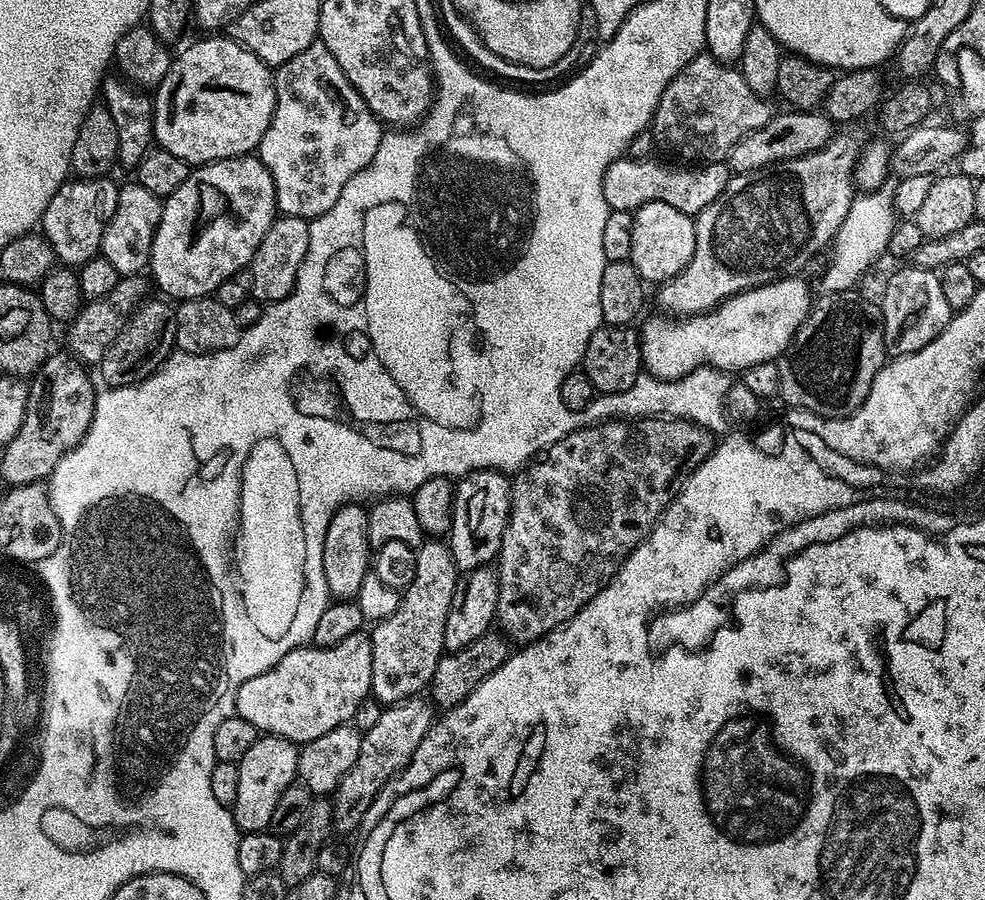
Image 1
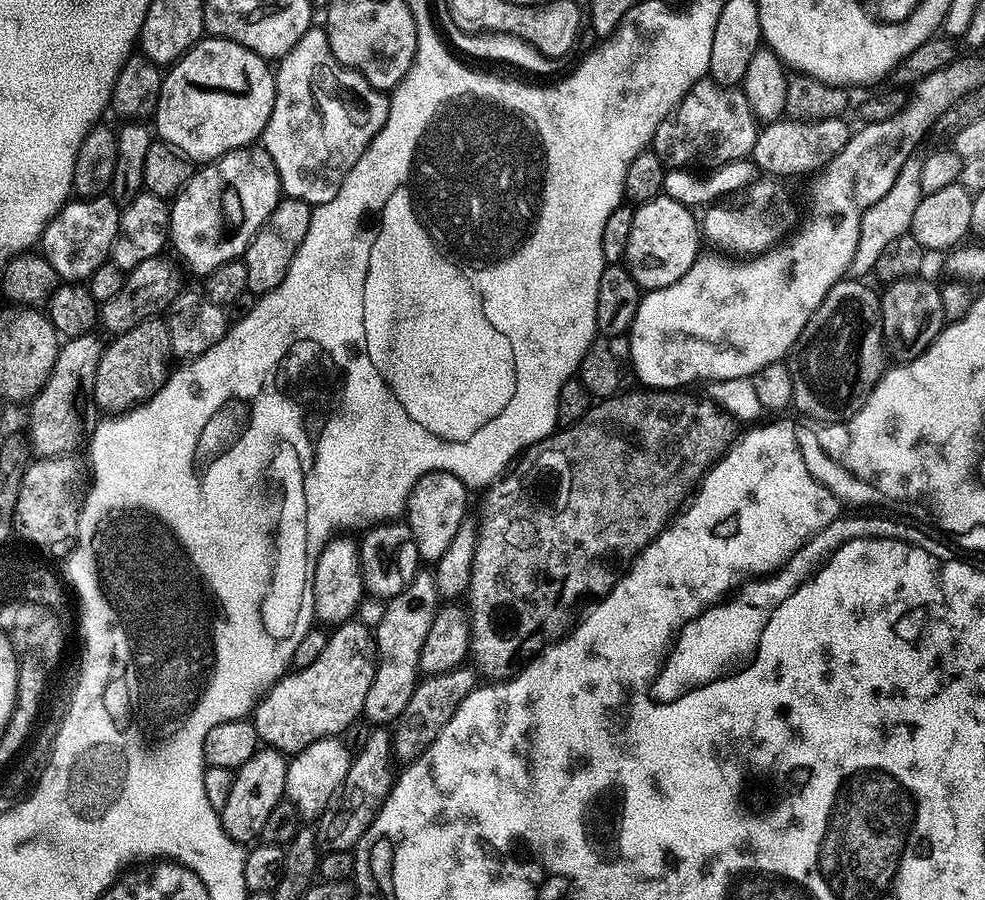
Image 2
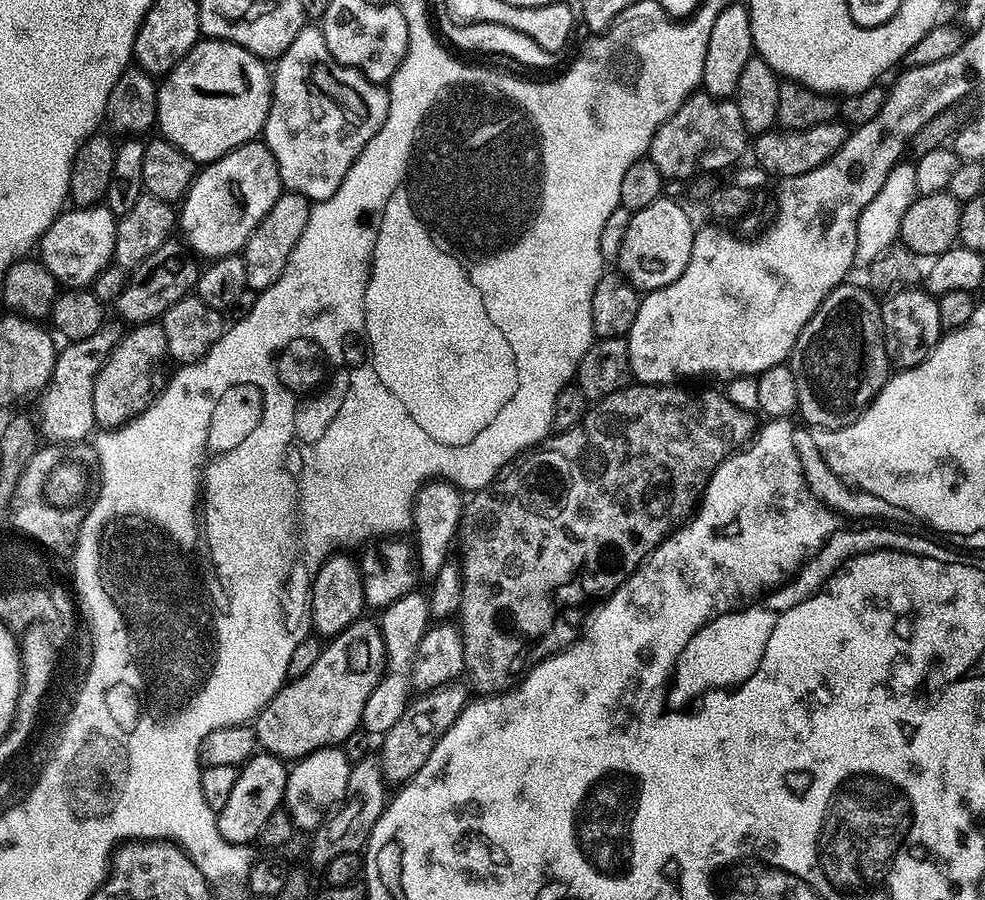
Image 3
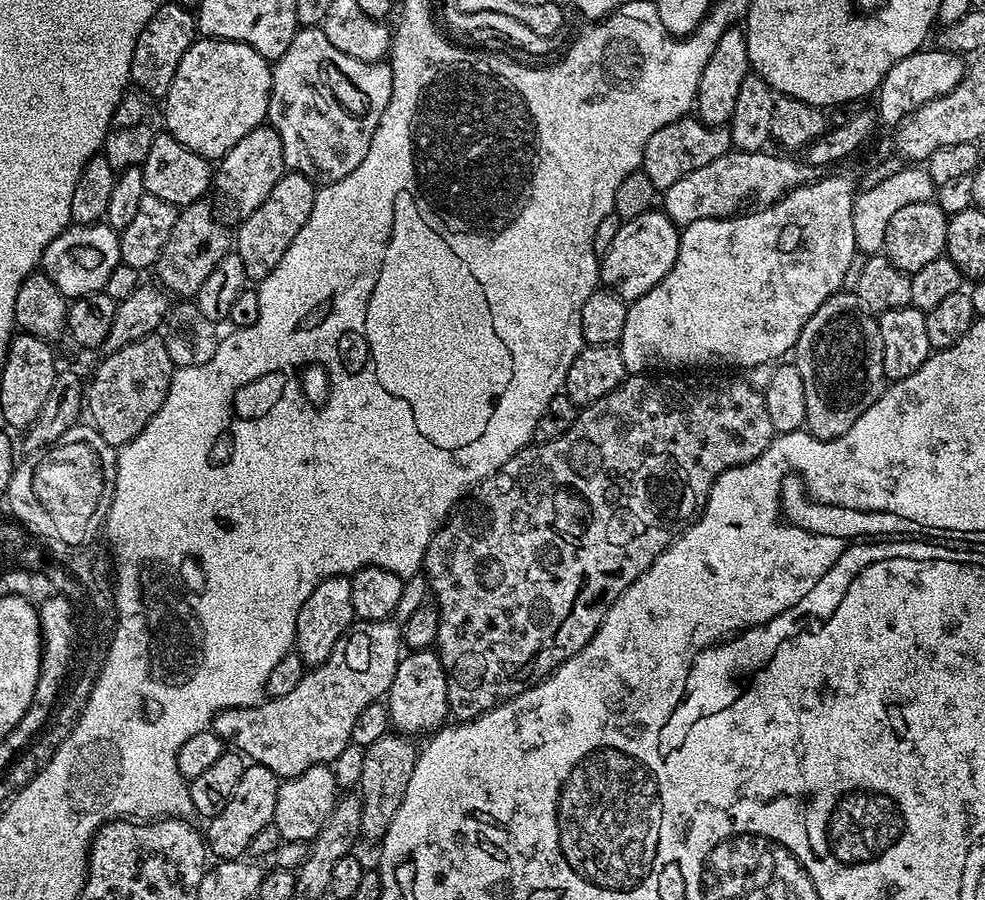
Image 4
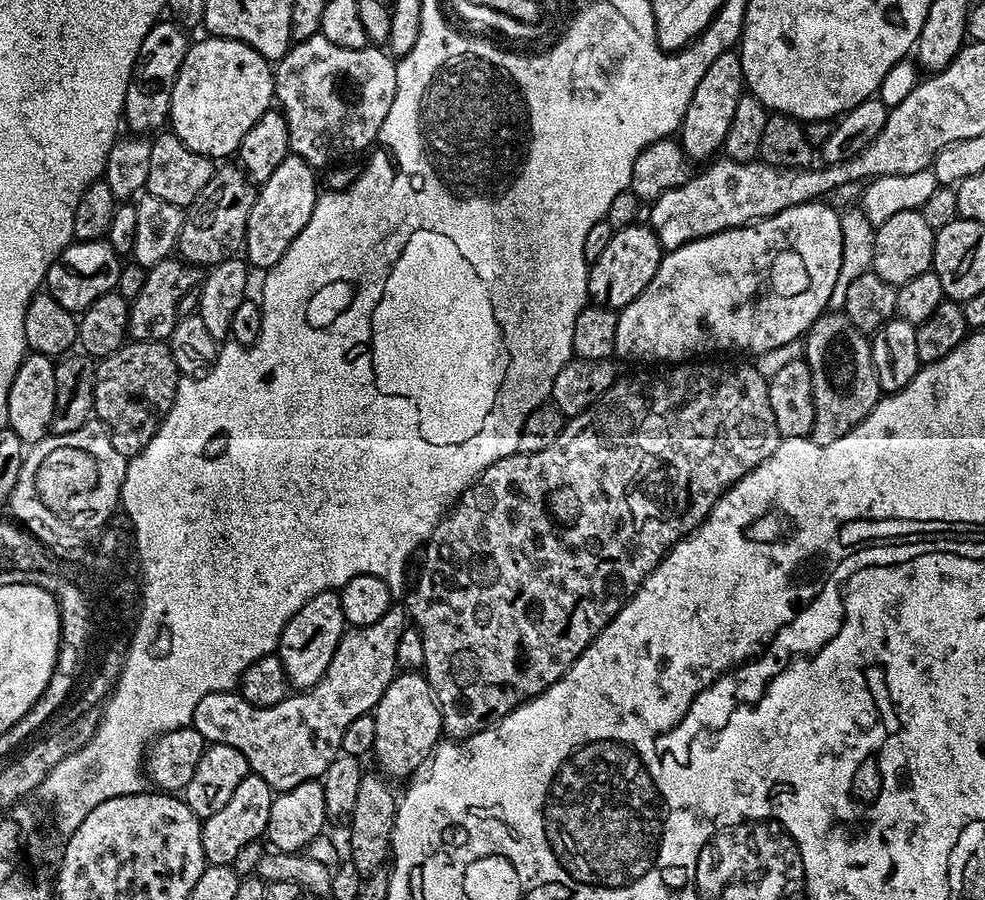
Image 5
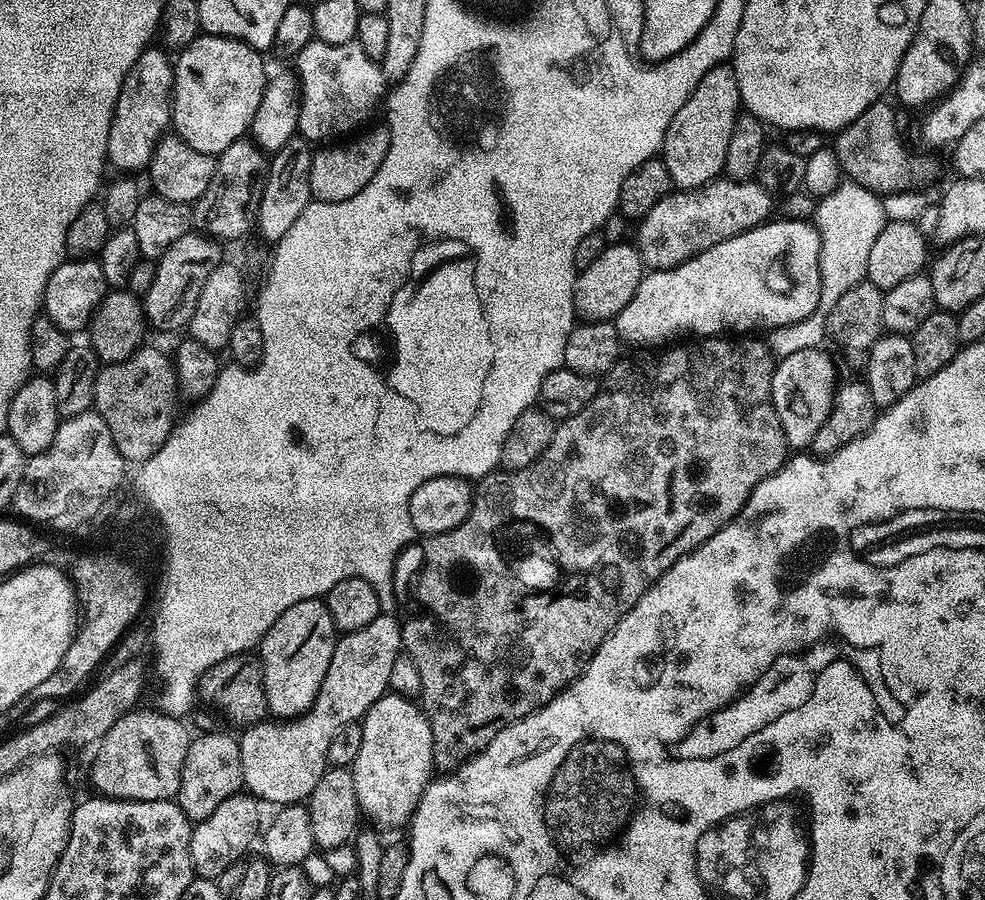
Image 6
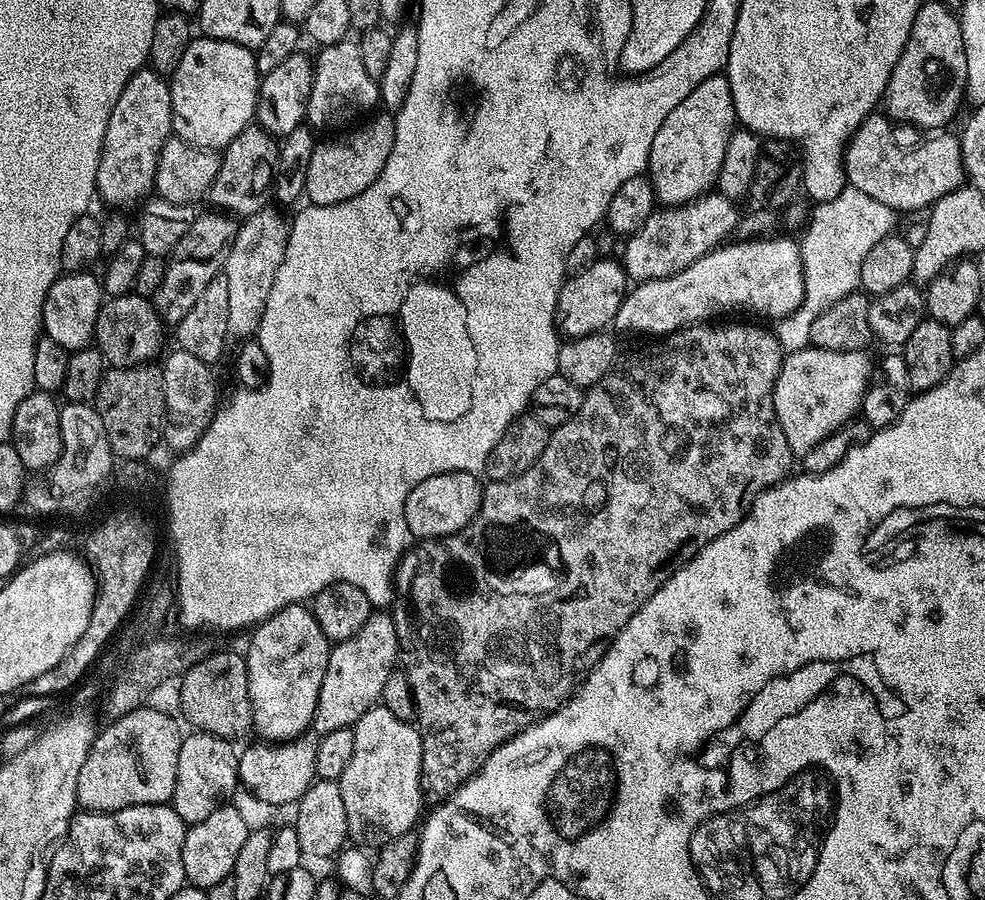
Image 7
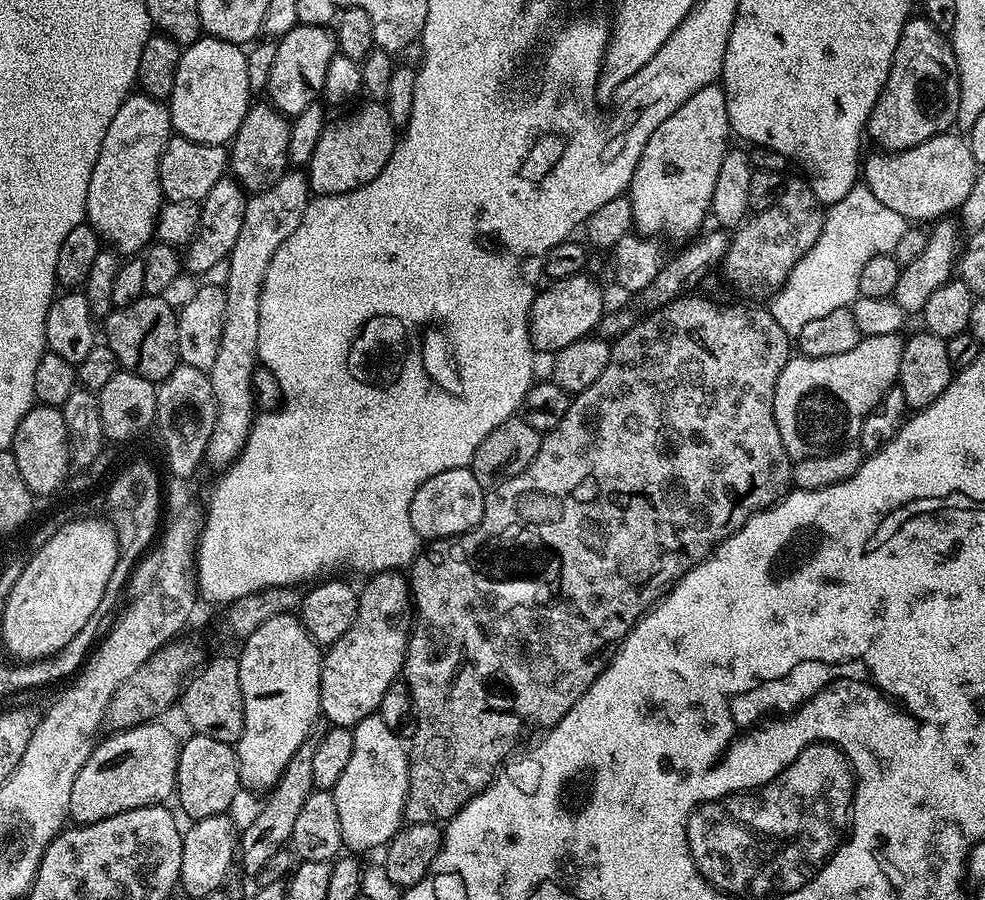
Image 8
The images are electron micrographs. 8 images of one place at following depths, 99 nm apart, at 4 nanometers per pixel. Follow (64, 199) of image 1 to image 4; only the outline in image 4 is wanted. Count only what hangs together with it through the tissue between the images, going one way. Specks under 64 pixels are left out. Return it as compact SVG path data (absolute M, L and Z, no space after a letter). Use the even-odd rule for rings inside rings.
M107 223L72 224L64 229L46 250L40 259L42 270L69 298L89 296L95 292L104 291L106 282L110 282L110 273L120 262L120 238Z

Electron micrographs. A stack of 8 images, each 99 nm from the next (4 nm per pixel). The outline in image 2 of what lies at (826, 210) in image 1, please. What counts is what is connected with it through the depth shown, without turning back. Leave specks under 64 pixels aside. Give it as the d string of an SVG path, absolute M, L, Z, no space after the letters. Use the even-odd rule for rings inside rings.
M759 178L735 193L734 198L727 202L712 204L702 216L703 239L707 243L709 240L717 248L717 253L729 252L732 258L755 258L772 251L793 231L791 228L796 224L796 204L780 184L783 183L776 178Z

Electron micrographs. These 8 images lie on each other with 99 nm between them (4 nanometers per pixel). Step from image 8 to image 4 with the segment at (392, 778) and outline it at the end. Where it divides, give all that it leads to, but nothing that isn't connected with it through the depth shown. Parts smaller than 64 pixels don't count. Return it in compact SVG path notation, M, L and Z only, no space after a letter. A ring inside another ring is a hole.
M409 651L401 655L398 670L394 670L394 682L386 697L386 707L391 727L400 734L424 731L432 734L449 719L446 674L435 651Z

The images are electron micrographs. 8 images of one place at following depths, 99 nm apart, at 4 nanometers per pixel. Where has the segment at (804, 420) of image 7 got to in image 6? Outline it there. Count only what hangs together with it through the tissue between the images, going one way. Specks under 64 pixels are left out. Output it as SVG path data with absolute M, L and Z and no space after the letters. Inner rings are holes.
M823 347L810 350L798 350L795 354L779 357L778 363L772 370L772 401L778 414L778 422L782 426L782 434L786 438L789 449L804 450L811 445L814 434L818 434L818 426L826 422L832 409L832 393L837 385L836 370L832 360L824 353Z

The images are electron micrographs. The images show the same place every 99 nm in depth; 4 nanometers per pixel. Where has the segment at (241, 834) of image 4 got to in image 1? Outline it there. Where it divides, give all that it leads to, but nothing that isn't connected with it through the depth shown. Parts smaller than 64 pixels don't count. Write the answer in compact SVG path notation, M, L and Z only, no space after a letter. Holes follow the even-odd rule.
M271 734L257 735L254 746L246 750L238 765L238 792L230 805L232 821L241 833L263 832L268 828L270 814L278 802L282 790L297 779L296 766L300 753L291 740Z

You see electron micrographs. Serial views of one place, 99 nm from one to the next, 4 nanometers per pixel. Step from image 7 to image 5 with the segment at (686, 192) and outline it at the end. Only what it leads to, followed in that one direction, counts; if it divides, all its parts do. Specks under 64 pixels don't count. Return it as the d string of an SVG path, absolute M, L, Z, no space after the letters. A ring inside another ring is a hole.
M735 51L718 54L718 58L710 62L710 70L702 74L702 82L698 82L698 90L694 90L694 98L690 98L690 106L686 106L684 121L680 124L678 139L689 161L711 161L723 149L726 130L730 130L734 110L744 91L744 75L739 55Z

